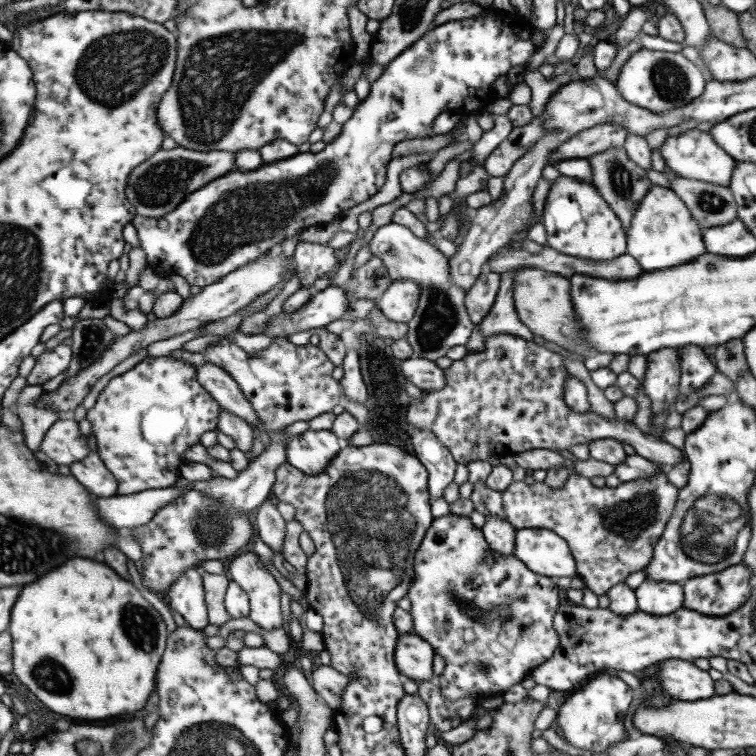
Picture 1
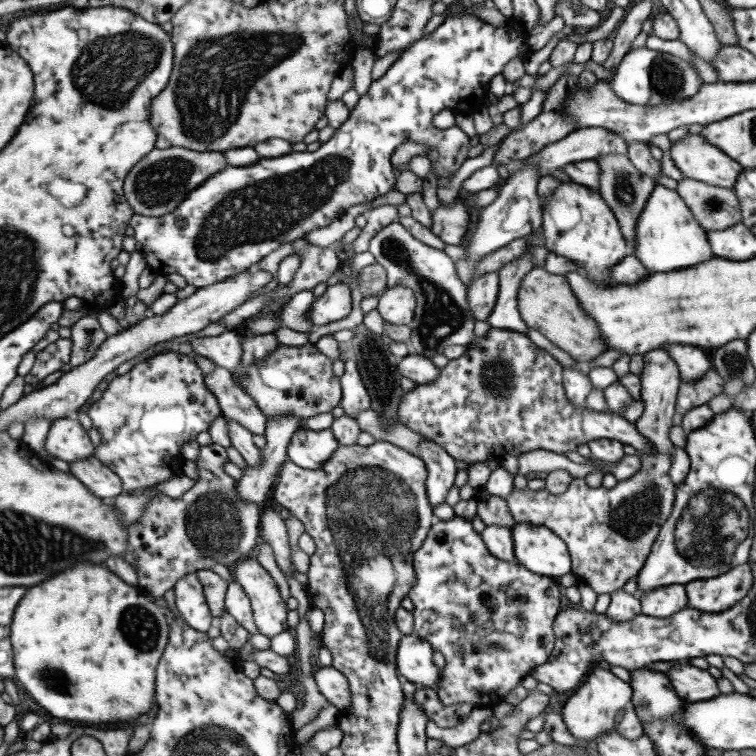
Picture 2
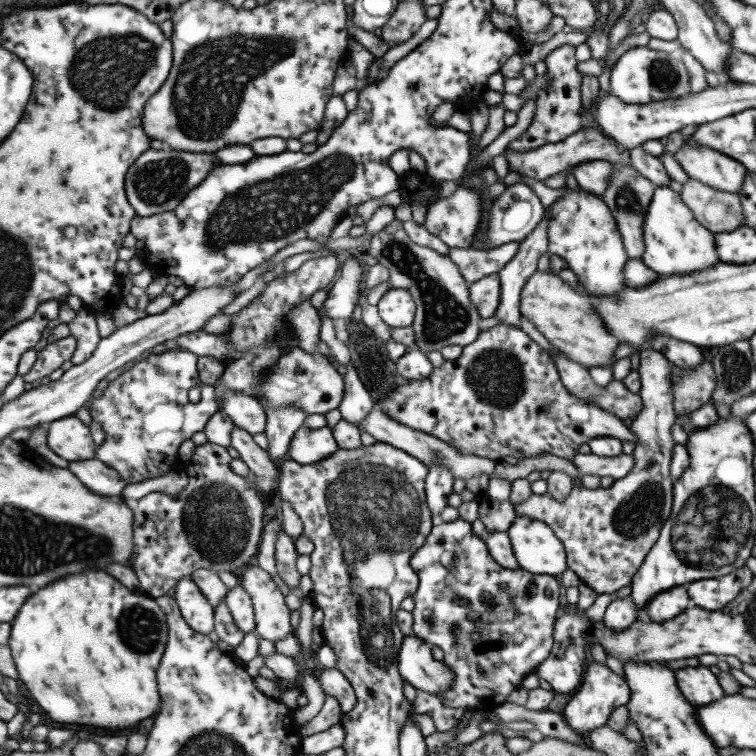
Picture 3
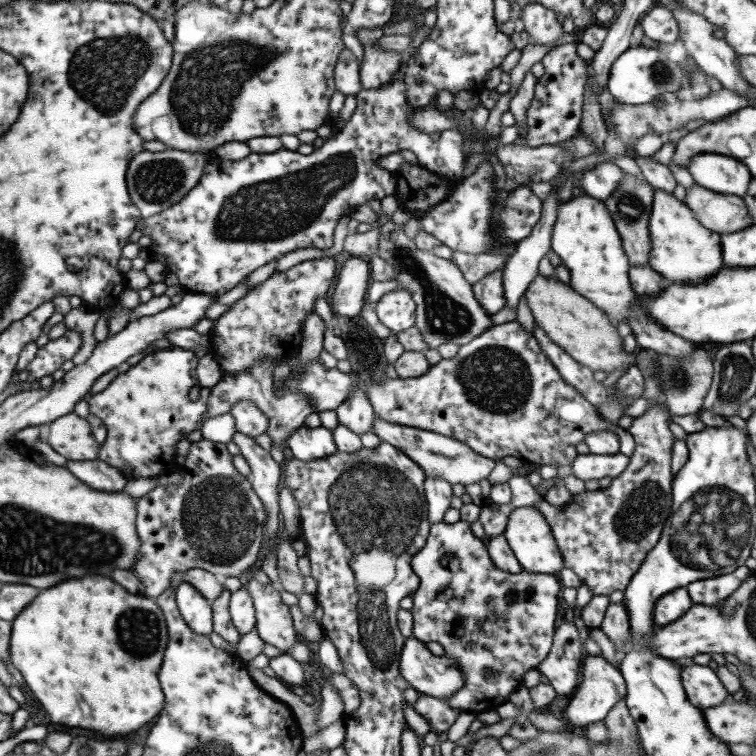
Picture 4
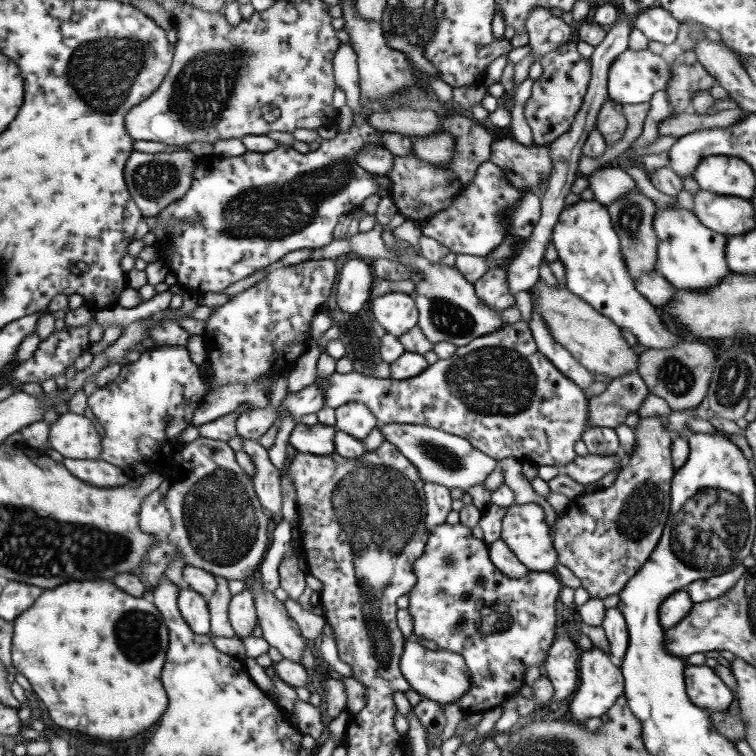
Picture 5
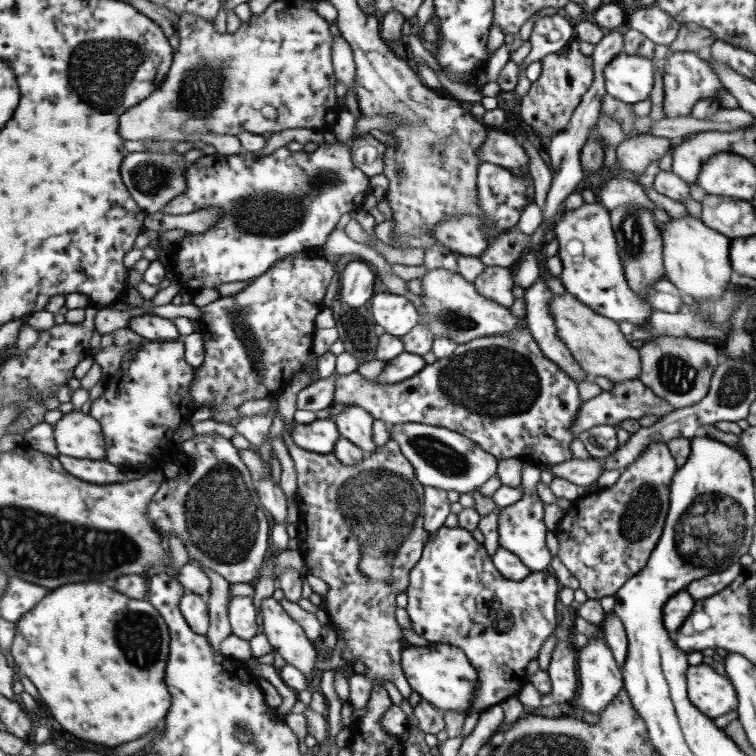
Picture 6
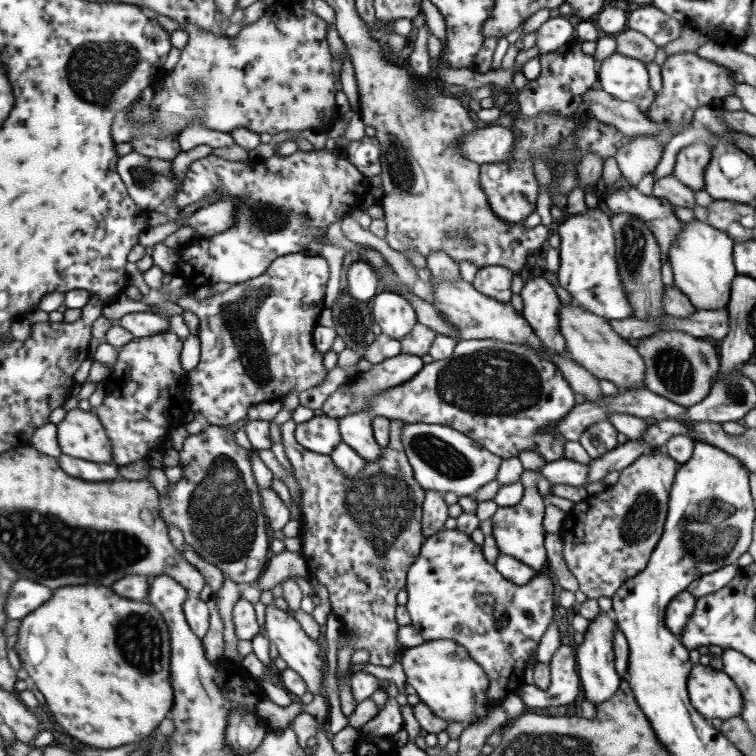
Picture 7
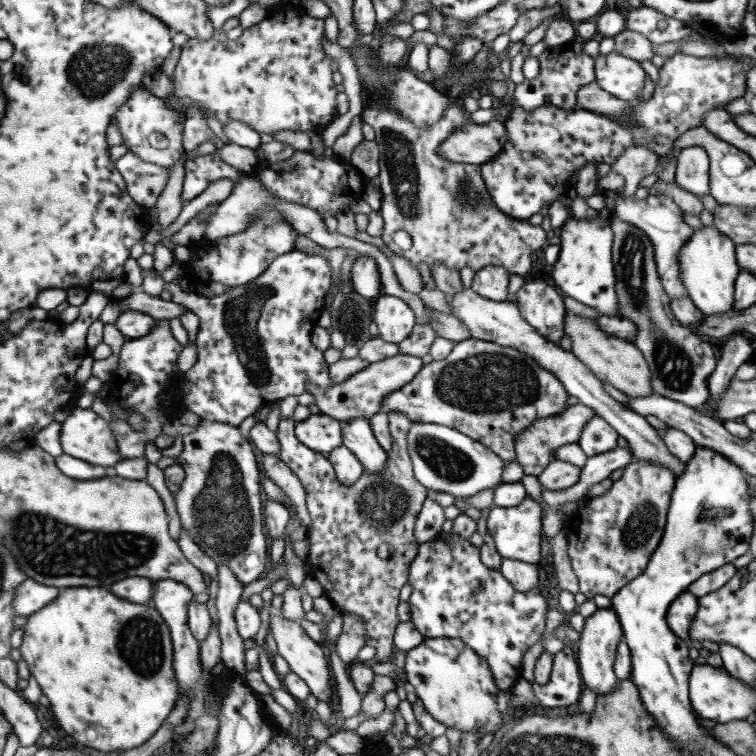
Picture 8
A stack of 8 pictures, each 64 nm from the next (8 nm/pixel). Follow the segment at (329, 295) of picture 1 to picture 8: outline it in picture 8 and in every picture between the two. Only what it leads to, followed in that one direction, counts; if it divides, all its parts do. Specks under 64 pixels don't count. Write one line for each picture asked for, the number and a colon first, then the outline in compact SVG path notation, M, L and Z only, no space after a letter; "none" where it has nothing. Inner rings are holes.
2: M337 280L337 282L329 284L327 292L313 302L313 306L309 310L309 318L311 318L313 326L329 324L329 322L343 320L349 312L351 312L349 286Z
3: M347 256L343 262L343 268L339 270L339 280L335 280L335 284L329 286L329 294L327 294L327 300L323 302L321 312L325 312L331 320L333 318L349 320L359 300L361 274L365 274L363 262L357 262L355 258Z
4: M351 256L339 268L335 292L331 296L331 312L339 318L353 318L361 312L369 288L369 264Z
5: M353 258L339 270L339 284L335 284L335 304L341 312L357 314L367 310L373 290L373 270L365 258Z
6: M351 262L343 266L339 274L339 300L351 310L367 306L369 300L375 296L377 282L379 278L373 272L371 264Z
7: M359 260L349 266L347 270L347 292L351 294L351 300L369 304L373 296L377 296L377 274L371 266L371 262Z
8: M359 256L353 262L351 268L351 282L353 282L353 290L365 298L365 300L375 300L381 292L381 280L379 280L379 272L377 272L377 264L373 258L369 256Z

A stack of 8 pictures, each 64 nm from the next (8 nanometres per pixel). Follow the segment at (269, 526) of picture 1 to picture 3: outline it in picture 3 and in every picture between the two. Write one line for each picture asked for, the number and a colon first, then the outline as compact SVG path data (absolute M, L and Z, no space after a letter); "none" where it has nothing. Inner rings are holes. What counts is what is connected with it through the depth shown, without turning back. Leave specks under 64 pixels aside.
2: M263 508L261 514L261 528L263 528L263 540L273 548L275 560L283 574L293 576L293 550L289 544L289 534L285 520L271 508Z
3: M279 524L279 532L277 532L277 540L275 540L275 560L277 560L277 572L281 576L281 580L287 584L289 590L299 588L301 584L301 574L297 570L297 548L295 542L289 534L285 534L283 524Z

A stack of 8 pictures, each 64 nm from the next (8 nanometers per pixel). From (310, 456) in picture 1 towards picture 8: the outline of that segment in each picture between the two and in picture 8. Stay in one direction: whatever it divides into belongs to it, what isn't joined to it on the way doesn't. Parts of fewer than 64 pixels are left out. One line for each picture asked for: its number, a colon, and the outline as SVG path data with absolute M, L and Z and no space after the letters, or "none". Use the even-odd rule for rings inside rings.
2: M299 430L293 436L293 442L289 446L289 456L291 462L303 466L305 470L321 470L327 460L331 460L331 456L337 452L339 448L339 440L335 438L335 434L329 430Z
3: M303 426L293 438L289 458L305 466L315 466L331 458L337 450L339 450L339 444L333 438L333 428L325 426L325 428L313 430L313 428Z
4: M299 428L297 432L293 432L293 436L289 438L289 458L299 458L305 462L311 460L321 460L321 458L329 458L331 454L337 452L335 440L333 440L333 430L329 428Z
5: M297 424L289 438L289 450L309 456L331 456L335 452L335 432L335 426L327 424Z
6: M333 418L329 420L315 420L313 424L297 424L293 438L295 442L315 454L327 456L335 450L335 444L339 440L339 428Z
7: M313 416L309 422L303 422L297 426L297 440L323 456L331 456L335 446L341 444L341 432L339 432L339 420L333 420L331 416Z
8: M321 412L299 422L297 436L303 444L325 456L329 456L335 448L343 446L341 422L333 420L331 416L323 416Z

